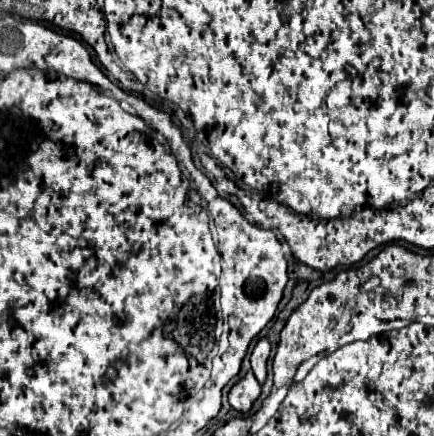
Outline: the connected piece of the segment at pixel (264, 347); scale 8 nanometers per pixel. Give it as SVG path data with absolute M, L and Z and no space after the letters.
M262 337L262 339L256 343L256 347L254 347L252 355L250 355L252 371L254 371L254 375L256 375L256 379L258 379L260 383L264 383L266 373L268 373L268 369L266 369L268 355L270 355L270 341L268 341L266 337Z

